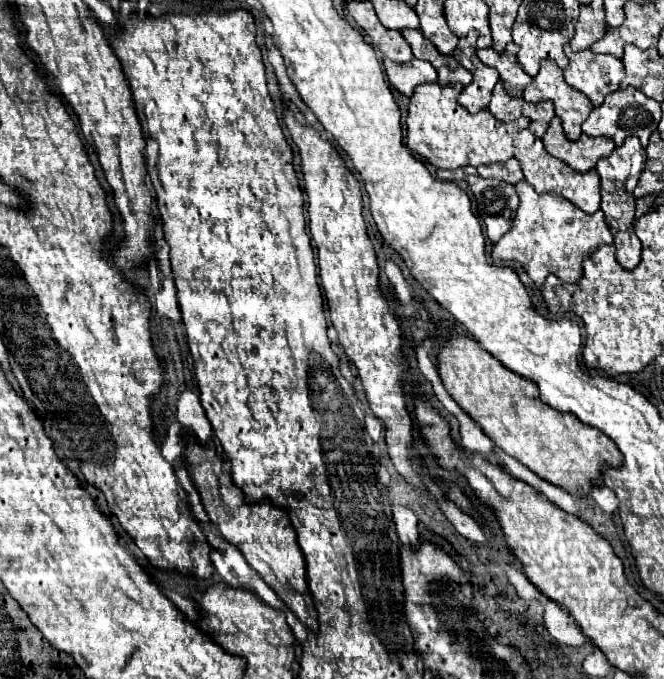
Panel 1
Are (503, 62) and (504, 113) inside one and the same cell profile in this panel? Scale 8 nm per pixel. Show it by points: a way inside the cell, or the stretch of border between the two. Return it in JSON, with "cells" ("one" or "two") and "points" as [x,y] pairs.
{"cells":"two","points":[[501,79],[504,81],[506,90],[508,91],[508,94],[511,97],[520,97]]}

